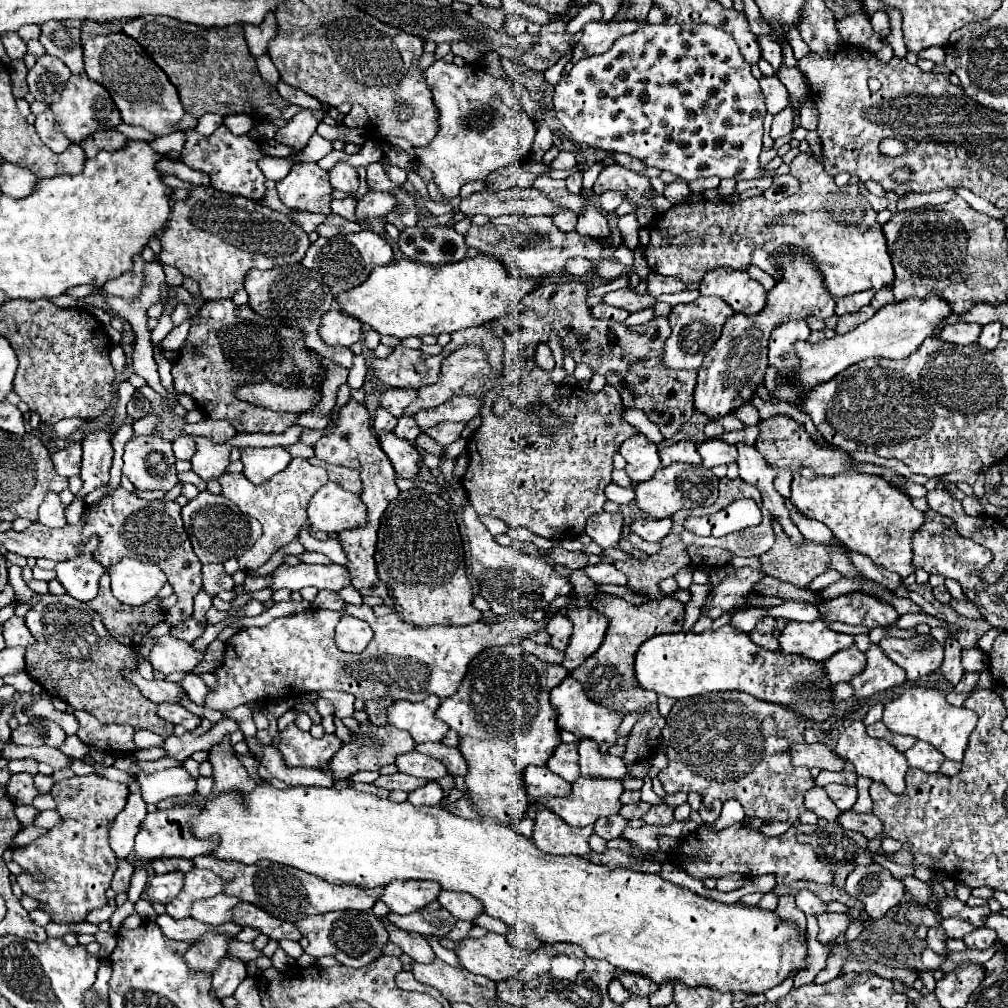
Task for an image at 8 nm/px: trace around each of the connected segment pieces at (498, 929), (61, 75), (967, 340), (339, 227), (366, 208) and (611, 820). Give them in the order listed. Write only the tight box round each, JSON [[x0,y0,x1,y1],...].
[[474,913,508,935],[28,55,70,105],[940,323,982,345],[316,215,364,237],[358,191,396,219],[594,815,628,841]]

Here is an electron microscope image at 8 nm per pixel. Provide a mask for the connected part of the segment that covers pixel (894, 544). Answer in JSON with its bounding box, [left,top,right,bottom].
[790,469,924,579]

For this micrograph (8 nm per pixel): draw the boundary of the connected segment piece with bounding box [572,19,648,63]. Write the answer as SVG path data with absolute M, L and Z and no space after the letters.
M626 19L626 21L618 21L618 23L588 23L586 25L586 33L582 35L582 39L576 43L572 61L576 63L580 57L586 55L600 55L604 51L608 51L614 41L622 35L630 35L634 31L638 31L642 25L646 25L646 19Z

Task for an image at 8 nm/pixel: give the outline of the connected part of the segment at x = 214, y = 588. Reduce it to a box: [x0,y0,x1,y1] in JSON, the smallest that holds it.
[202,563,234,595]

